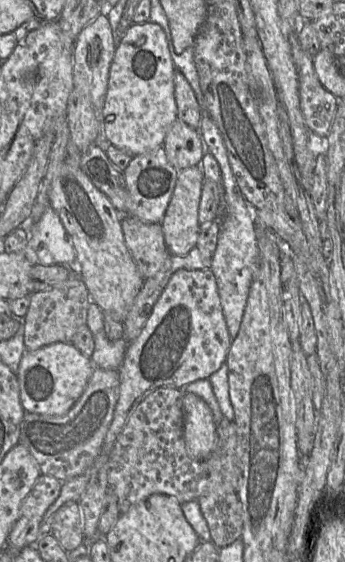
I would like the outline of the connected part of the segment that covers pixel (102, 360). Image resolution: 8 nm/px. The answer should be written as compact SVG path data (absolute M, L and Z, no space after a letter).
M104 329L93 337L95 349L91 361L94 366L105 370L119 370L129 345L126 339L111 341Z

